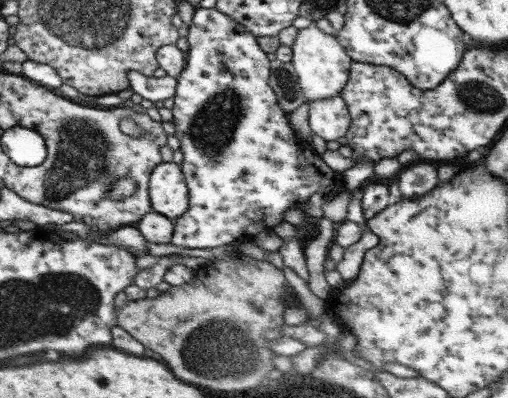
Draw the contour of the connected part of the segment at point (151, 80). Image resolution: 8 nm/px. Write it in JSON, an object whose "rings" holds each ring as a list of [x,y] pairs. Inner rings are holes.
{"rings":[[[129,71],[126,74],[128,78],[129,92],[139,94],[141,98],[157,102],[157,100],[165,100],[173,96],[176,80],[169,75],[163,77],[148,77],[141,74],[139,71]]]}

